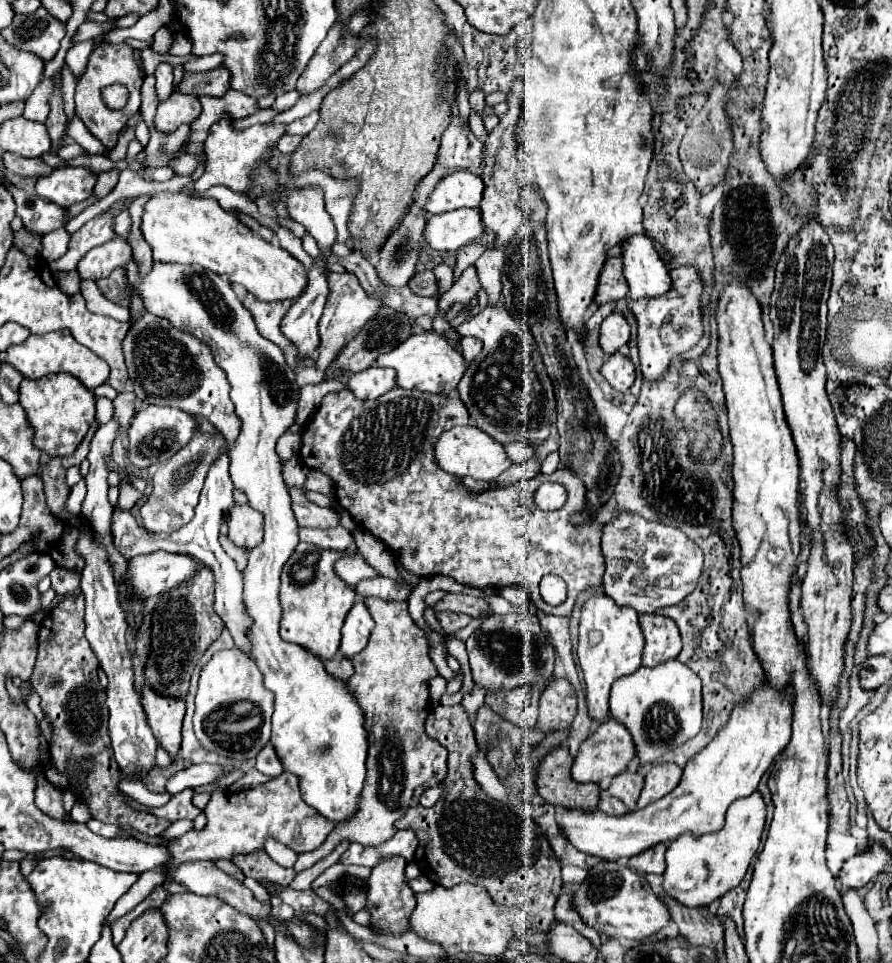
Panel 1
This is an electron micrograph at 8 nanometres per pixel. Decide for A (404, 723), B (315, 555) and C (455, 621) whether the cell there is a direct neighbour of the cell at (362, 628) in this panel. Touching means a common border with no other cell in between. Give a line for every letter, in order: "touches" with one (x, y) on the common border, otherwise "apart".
A: touches (372, 628)
B: touches (343, 624)
C: apart

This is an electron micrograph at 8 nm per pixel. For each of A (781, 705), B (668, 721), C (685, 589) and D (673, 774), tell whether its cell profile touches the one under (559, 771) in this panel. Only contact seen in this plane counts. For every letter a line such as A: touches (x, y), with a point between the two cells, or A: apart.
A: touches (577, 809)
B: apart
C: apart
D: apart

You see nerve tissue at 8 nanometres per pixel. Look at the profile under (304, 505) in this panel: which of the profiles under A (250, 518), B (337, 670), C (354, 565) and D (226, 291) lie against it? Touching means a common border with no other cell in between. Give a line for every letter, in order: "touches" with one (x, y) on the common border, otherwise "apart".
A: apart
B: apart
C: apart
D: touches (292, 508)

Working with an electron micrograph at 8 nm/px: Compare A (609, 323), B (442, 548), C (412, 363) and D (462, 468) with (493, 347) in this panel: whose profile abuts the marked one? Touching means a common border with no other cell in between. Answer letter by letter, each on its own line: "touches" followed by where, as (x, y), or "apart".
A: apart
B: touches (466, 409)
C: touches (462, 376)
D: touches (486, 433)

